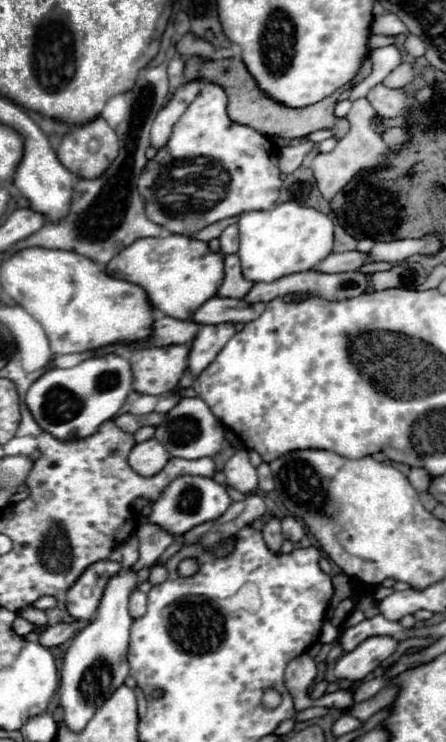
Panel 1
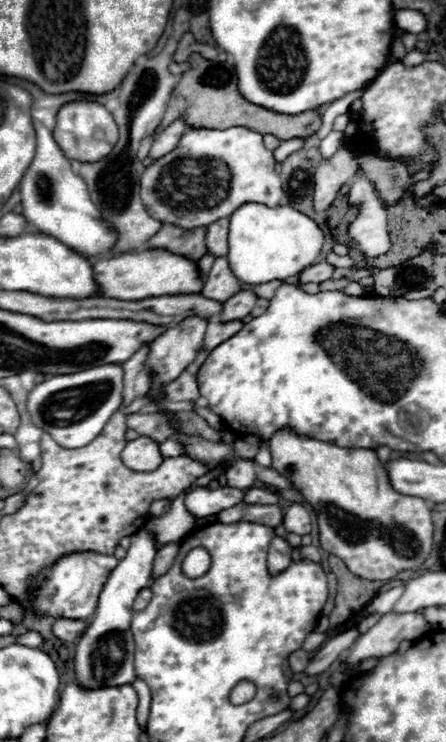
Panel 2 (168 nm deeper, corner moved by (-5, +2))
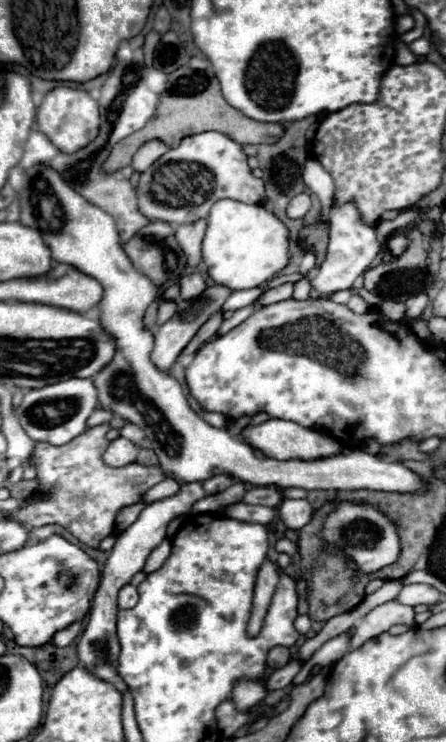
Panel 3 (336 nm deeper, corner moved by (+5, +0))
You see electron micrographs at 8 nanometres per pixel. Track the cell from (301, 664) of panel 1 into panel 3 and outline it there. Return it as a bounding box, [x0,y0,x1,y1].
[266,647,290,669]

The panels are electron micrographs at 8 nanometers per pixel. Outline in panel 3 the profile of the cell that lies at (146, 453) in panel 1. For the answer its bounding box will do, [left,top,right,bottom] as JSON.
[102,437,138,467]

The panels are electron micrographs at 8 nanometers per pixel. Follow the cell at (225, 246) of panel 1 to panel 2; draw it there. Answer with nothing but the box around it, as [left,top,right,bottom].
[206,219,228,257]

